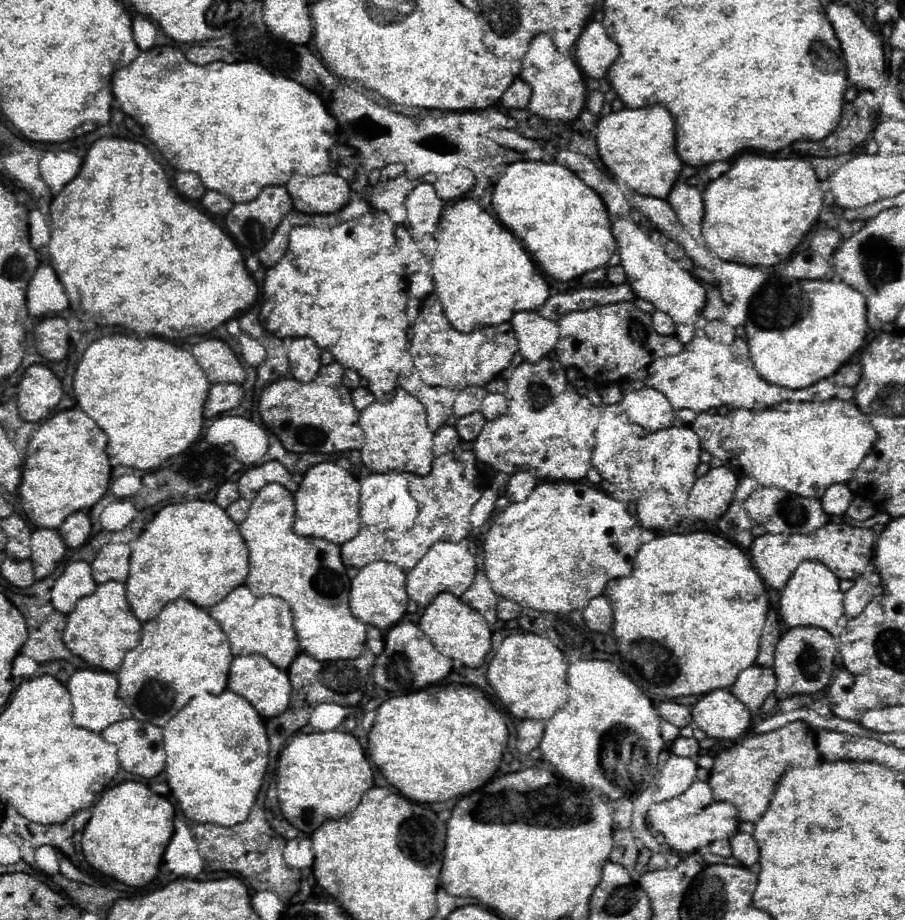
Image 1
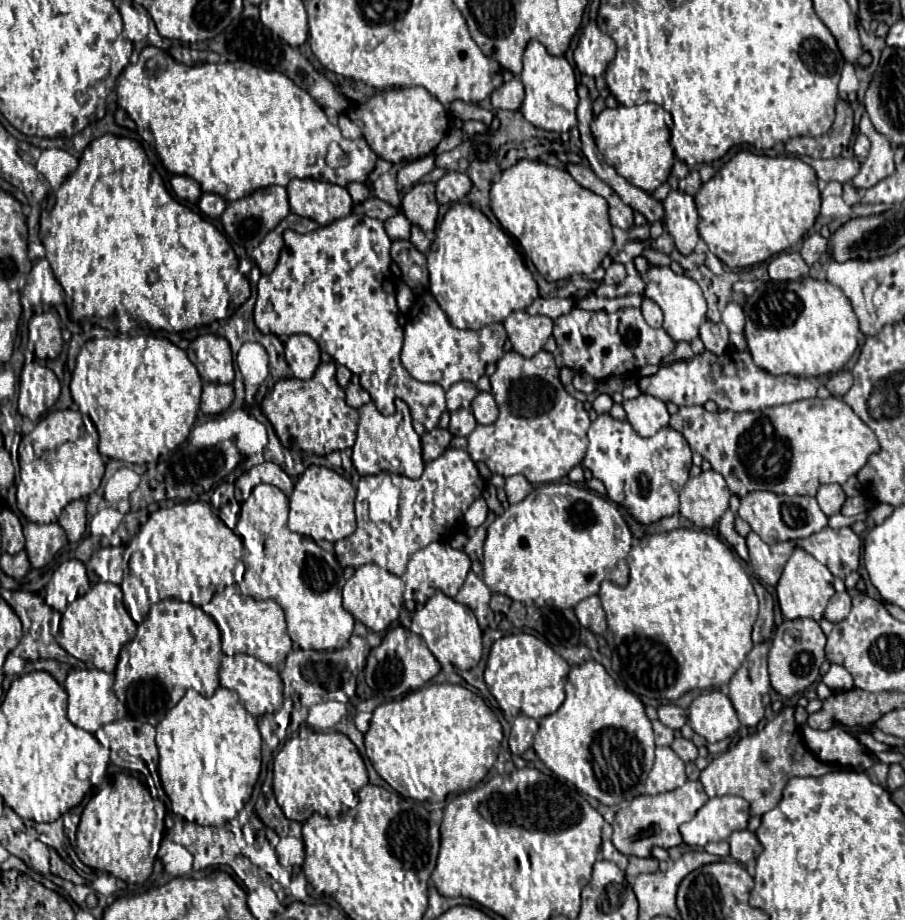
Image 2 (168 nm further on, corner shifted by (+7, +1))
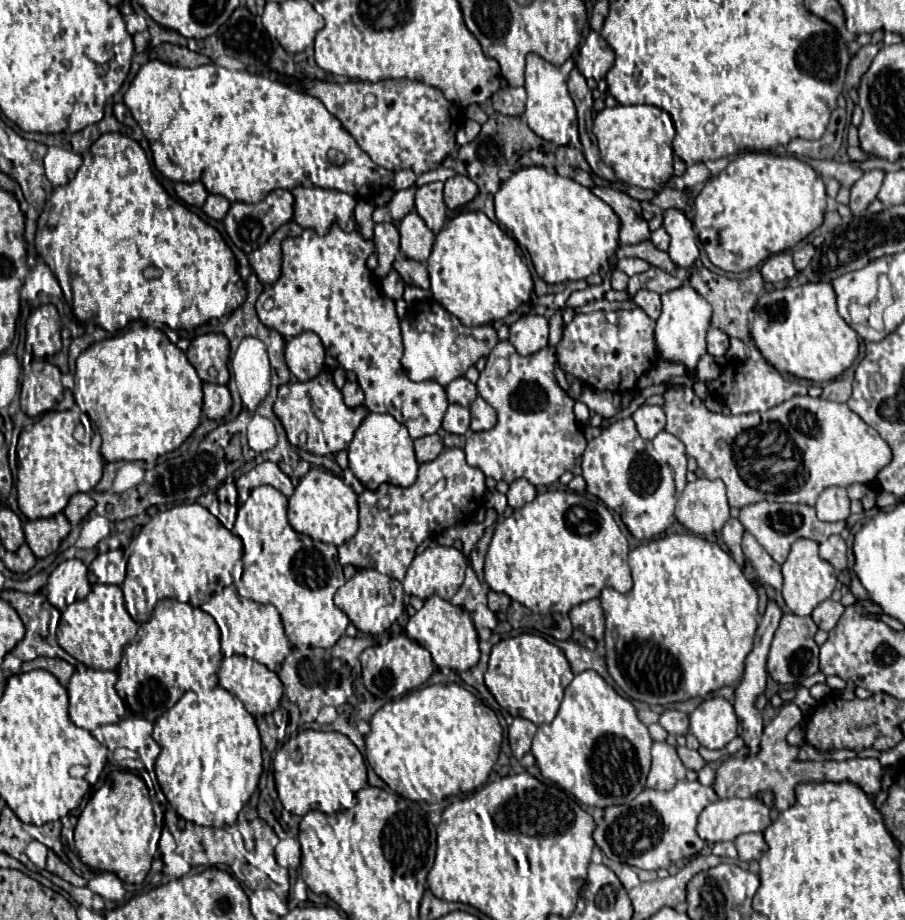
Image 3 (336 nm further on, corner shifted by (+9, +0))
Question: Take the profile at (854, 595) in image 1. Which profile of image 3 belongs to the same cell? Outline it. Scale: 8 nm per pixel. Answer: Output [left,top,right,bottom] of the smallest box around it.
[812,600,844,630]

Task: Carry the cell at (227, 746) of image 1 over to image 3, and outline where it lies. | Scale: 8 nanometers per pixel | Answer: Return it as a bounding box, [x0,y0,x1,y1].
[152,668,262,828]

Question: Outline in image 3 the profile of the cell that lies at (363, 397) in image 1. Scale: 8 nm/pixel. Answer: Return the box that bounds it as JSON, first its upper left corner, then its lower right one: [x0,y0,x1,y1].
[342,382,364,408]

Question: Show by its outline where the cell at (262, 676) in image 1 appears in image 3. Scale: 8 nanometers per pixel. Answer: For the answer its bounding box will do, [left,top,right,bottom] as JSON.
[220,656,282,714]

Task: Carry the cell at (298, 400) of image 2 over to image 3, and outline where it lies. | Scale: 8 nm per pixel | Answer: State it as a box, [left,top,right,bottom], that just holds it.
[274,370,368,456]

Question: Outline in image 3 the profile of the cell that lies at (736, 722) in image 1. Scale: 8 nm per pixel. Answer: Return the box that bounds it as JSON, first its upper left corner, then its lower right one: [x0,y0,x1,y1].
[690,696,738,750]

